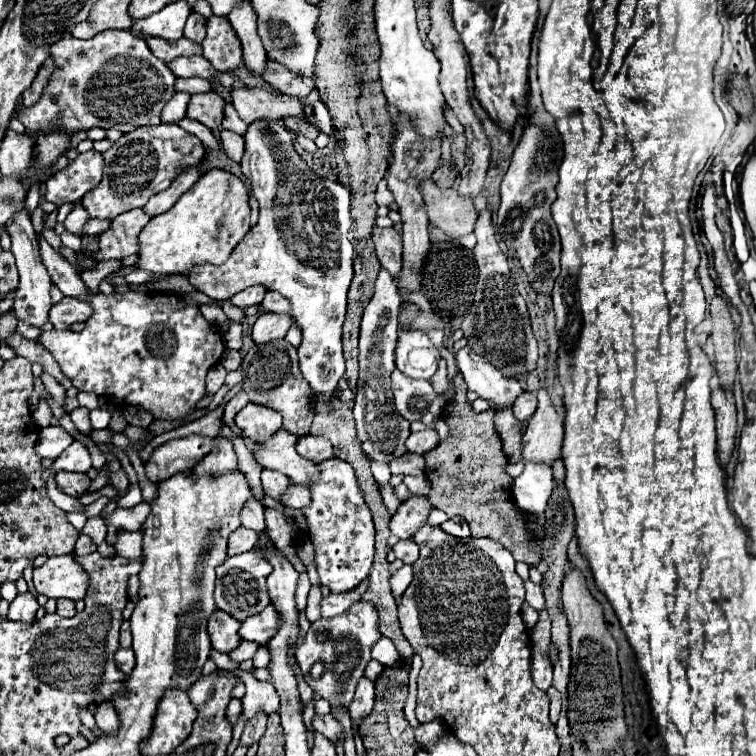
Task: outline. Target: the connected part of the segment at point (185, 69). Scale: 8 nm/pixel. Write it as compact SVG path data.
M189 56L189 58L177 58L173 62L169 62L169 68L179 76L179 78L215 78L217 70L209 64L209 60L205 60L205 56Z

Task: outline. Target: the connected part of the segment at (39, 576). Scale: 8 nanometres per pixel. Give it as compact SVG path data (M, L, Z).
M53 556L41 568L33 570L33 584L47 598L81 600L89 590L89 576L75 562L75 556Z

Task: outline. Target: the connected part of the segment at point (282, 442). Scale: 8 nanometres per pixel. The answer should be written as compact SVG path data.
M279 430L267 442L255 444L253 456L263 468L283 472L285 476L289 476L293 484L309 488L309 484L313 484L313 480L317 480L319 476L317 472L319 466L299 456L295 450L295 444L297 444L297 436L285 430Z

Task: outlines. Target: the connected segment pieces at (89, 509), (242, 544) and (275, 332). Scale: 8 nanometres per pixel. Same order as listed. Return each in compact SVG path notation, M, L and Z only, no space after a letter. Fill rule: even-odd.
M101 496L93 503L87 505L85 507L85 515L87 518L98 516L109 501L110 500L106 496Z
M241 526L241 528L237 528L229 536L229 550L227 550L227 554L229 556L235 556L235 554L241 554L241 552L253 550L255 544L257 544L257 532Z
M263 312L253 324L253 342L263 344L275 338L283 338L287 330L293 326L293 320L287 320L287 314L281 312Z

